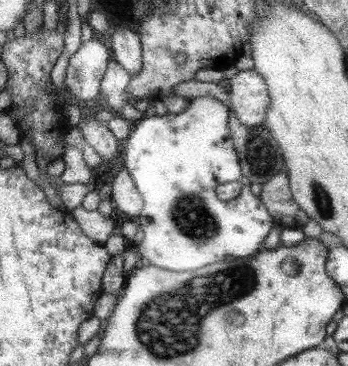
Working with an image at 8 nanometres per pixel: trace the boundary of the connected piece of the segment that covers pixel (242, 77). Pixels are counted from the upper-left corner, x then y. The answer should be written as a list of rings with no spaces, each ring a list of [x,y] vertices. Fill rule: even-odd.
[[[255,69],[241,70],[227,84],[229,107],[237,115],[237,120],[247,128],[264,126],[270,111],[272,96],[269,85]]]

